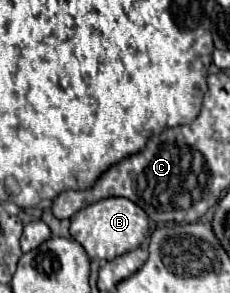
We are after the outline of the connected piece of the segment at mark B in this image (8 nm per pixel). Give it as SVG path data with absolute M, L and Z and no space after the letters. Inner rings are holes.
M109 197L87 205L71 217L71 237L83 245L87 255L95 261L115 259L127 251L137 249L149 235L149 219L145 211L125 197Z

